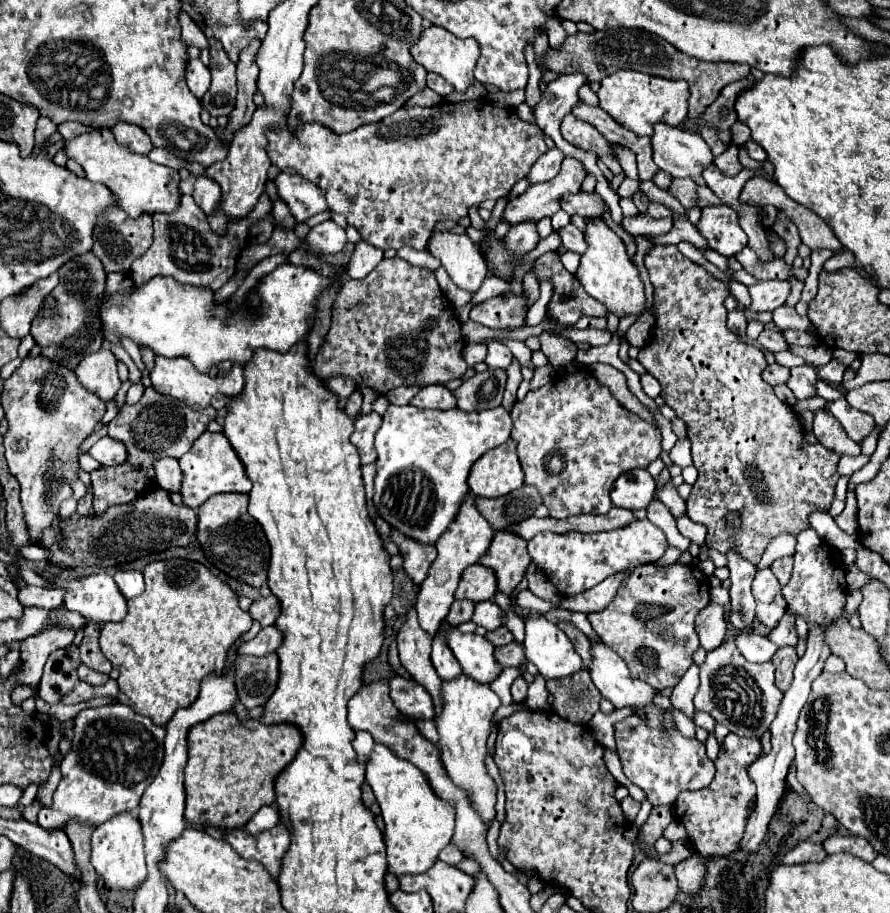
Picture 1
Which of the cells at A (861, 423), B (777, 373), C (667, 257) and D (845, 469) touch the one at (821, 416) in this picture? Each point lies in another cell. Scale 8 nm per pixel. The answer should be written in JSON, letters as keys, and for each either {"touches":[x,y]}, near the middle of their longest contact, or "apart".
{"A":{"touches":[842,426]},"B":"apart","C":{"touches":[829,449]},"D":{"touches":[851,455]}}

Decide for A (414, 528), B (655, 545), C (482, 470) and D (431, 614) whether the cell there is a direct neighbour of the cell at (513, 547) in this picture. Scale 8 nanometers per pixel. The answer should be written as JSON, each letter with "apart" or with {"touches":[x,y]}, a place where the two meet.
{"A":"apart","B":{"touches":[528,551]},"C":"apart","D":{"touches":[488,549]}}

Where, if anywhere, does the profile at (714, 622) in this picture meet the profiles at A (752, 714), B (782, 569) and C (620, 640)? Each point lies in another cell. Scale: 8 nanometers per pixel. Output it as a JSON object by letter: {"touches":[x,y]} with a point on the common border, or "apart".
{"A":{"touches":[716,647]},"B":"apart","C":{"touches":[694,624]}}

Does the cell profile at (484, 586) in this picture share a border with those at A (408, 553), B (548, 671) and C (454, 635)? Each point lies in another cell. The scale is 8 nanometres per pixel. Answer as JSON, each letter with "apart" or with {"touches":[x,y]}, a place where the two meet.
{"A":"apart","B":"apart","C":"apart"}

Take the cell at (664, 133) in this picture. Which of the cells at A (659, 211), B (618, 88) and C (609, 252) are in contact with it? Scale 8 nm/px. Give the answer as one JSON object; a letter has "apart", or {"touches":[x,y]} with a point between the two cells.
{"A":"apart","B":{"touches":[663,123]},"C":"apart"}

